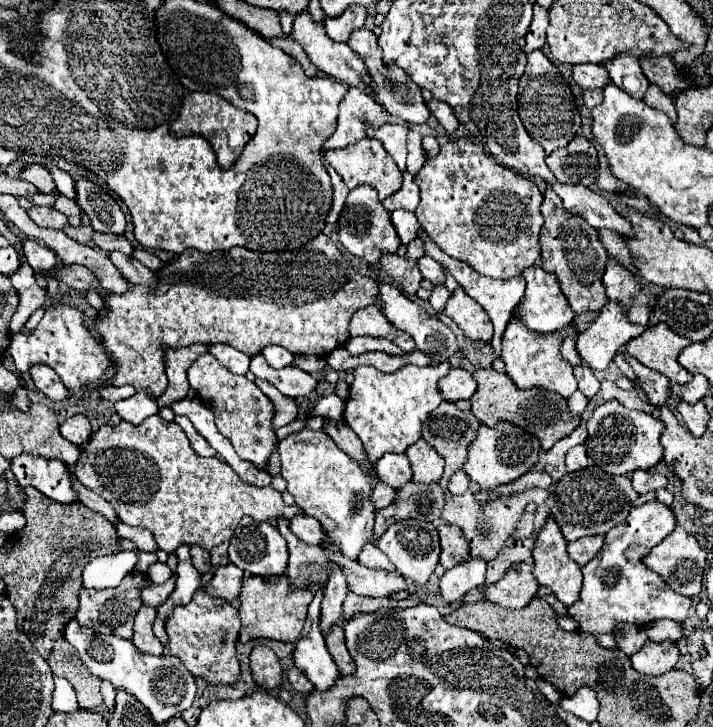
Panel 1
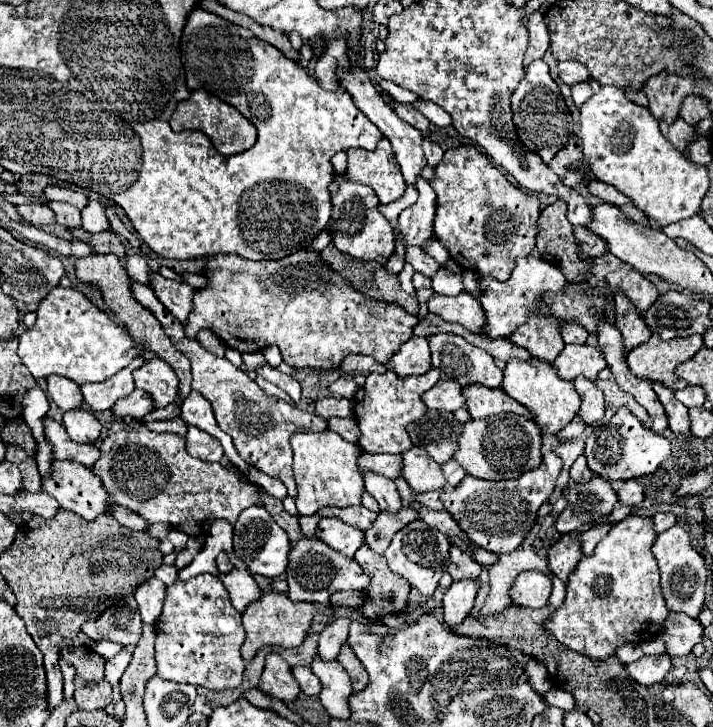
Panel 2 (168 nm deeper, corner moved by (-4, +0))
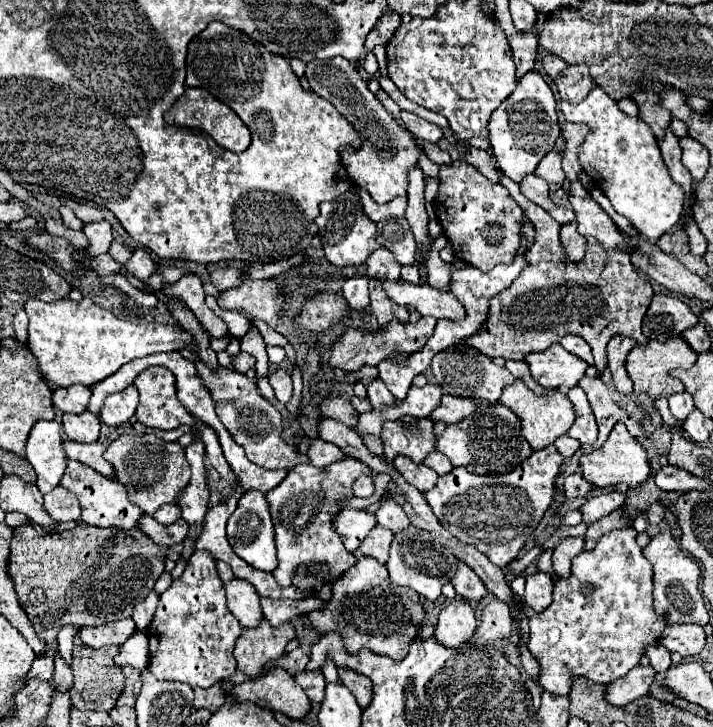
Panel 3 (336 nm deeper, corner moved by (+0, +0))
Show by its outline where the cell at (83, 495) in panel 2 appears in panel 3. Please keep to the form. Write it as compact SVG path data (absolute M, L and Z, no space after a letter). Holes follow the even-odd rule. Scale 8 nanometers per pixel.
M68 461L68 467L64 471L64 477L62 477L60 485L66 487L68 491L72 491L78 497L80 507L82 507L82 521L86 525L118 527L118 529L124 529L124 531L138 529L138 521L144 513L138 505L132 505L132 501L128 497L128 491L118 481L96 473L94 469L88 469L80 461Z

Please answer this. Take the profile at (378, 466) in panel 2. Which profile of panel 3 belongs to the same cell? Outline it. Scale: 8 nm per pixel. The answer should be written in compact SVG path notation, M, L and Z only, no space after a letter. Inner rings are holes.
M346 457L324 469L314 467L312 463L296 465L286 479L272 489L266 499L272 503L272 519L276 531L276 549L278 549L278 567L272 571L278 585L292 585L292 577L300 567L306 567L306 573L312 573L312 565L326 565L328 571L324 579L316 583L316 591L322 591L326 583L334 583L346 569L356 565L356 555L344 549L340 535L334 529L334 519L340 509L344 509L344 501L353 497L352 484L360 475L372 475L372 471L360 461Z

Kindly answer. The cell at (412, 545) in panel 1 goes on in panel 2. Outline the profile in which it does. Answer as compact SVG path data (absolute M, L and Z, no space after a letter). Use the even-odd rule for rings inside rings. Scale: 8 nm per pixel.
M418 519L418 521L408 523L404 529L400 529L394 535L394 539L392 539L390 547L386 549L384 557L388 559L388 565L390 565L390 569L394 573L402 575L422 595L432 595L436 591L436 587L438 587L438 579L446 571L446 561L450 559L448 547L450 547L450 541L448 541L448 537L444 533L430 527L422 519Z

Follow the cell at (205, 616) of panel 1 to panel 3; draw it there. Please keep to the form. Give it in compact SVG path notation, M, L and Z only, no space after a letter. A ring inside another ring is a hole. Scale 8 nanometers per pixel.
M194 551L184 573L160 595L158 609L148 627L150 671L162 681L182 681L190 687L212 687L236 671L232 655L244 627L226 607L226 591L216 573L216 559L208 551Z

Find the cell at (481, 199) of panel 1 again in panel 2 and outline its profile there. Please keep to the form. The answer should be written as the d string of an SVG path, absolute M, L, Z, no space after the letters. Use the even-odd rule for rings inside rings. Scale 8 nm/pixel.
M474 145L448 149L434 169L430 187L436 193L434 235L448 249L450 257L468 271L508 281L516 259L530 255L536 247L540 199L508 181Z

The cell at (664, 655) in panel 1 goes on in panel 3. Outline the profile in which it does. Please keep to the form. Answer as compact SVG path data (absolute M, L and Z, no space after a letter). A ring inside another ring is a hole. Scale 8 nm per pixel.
M638 665L636 669L628 671L628 675L612 681L612 685L606 687L606 701L616 707L624 707L638 697L644 697L650 689L650 683L654 679L654 669L652 667L642 667Z

